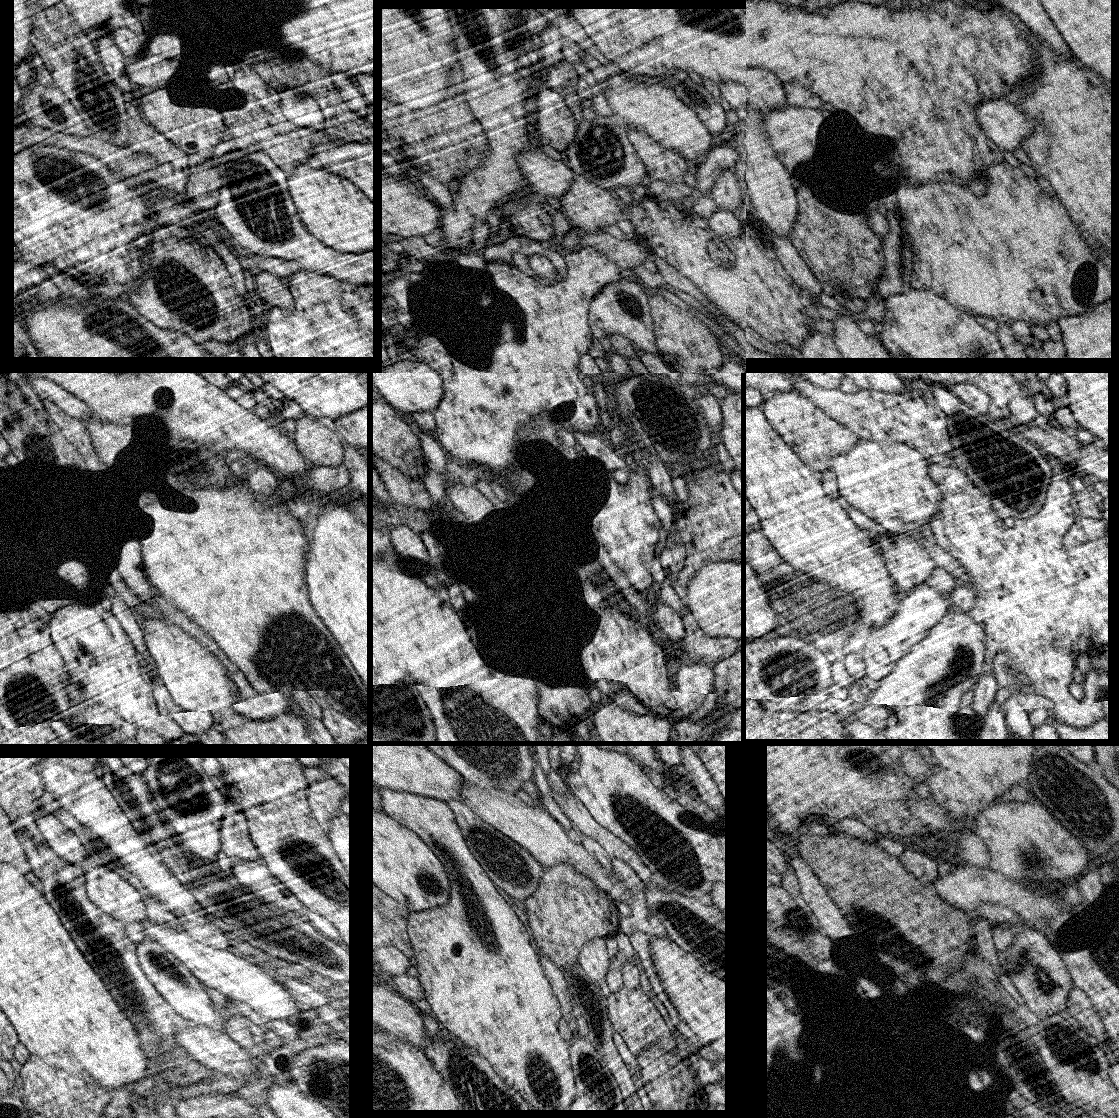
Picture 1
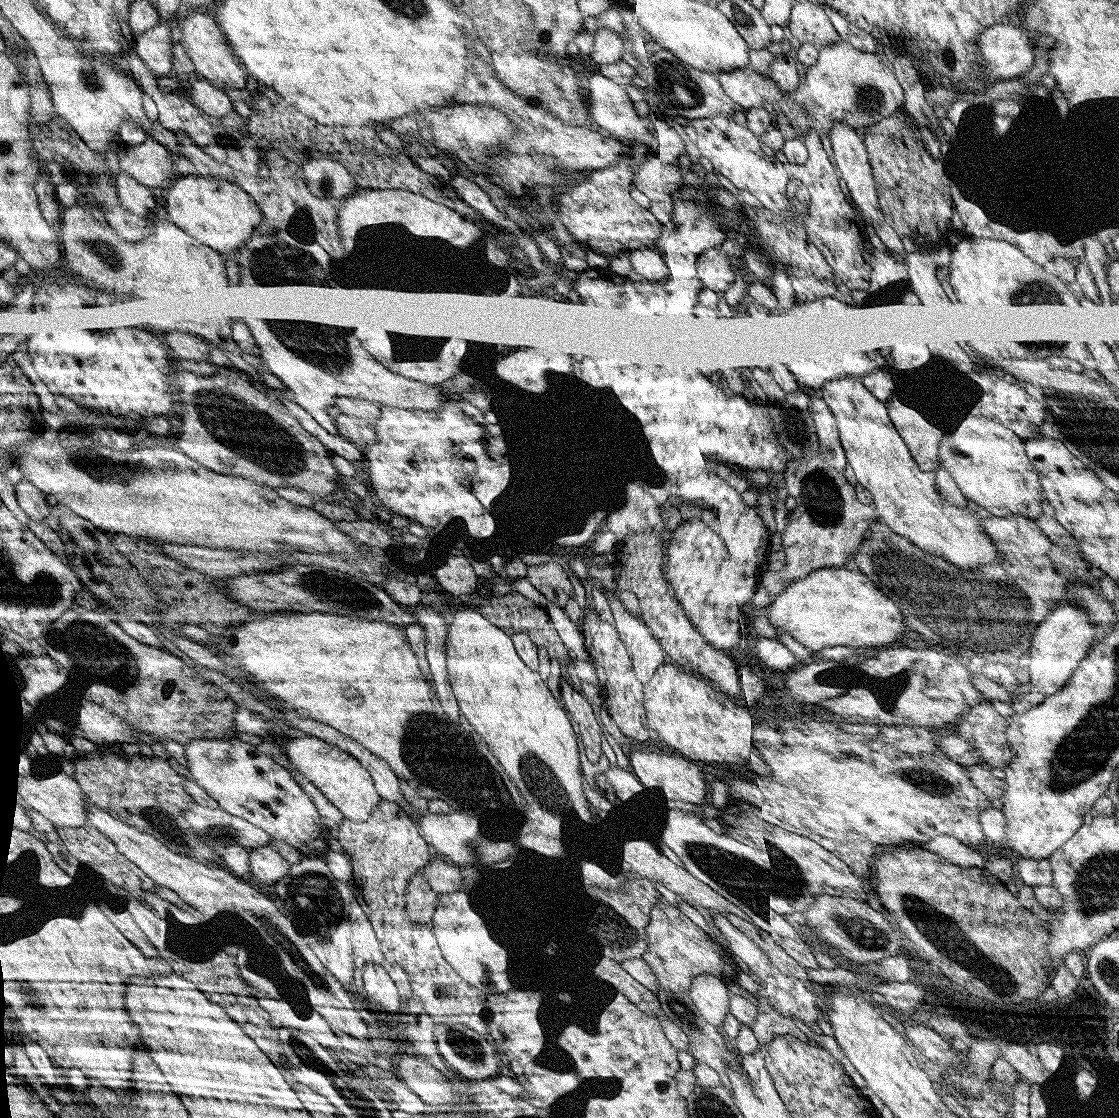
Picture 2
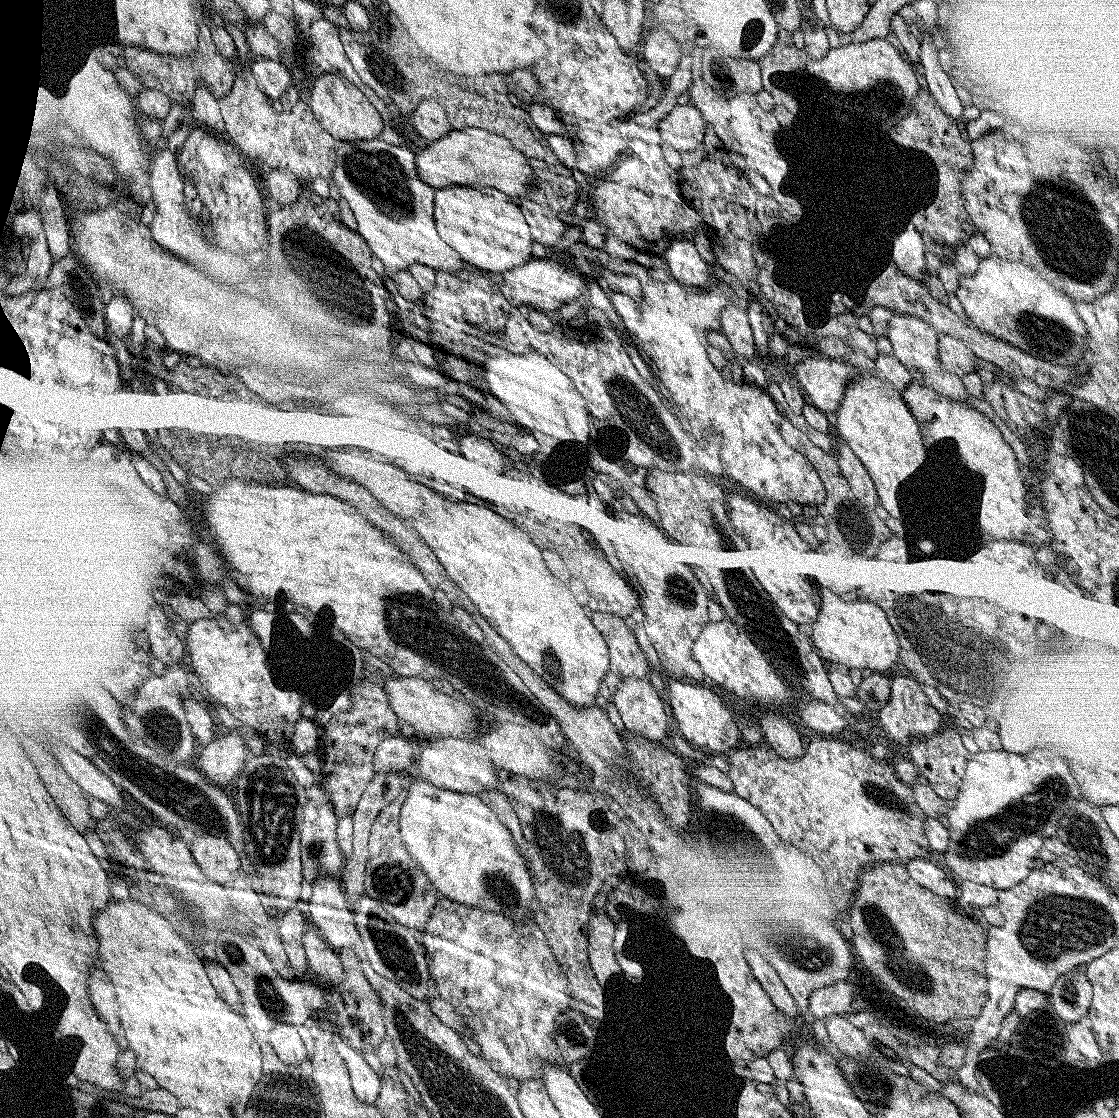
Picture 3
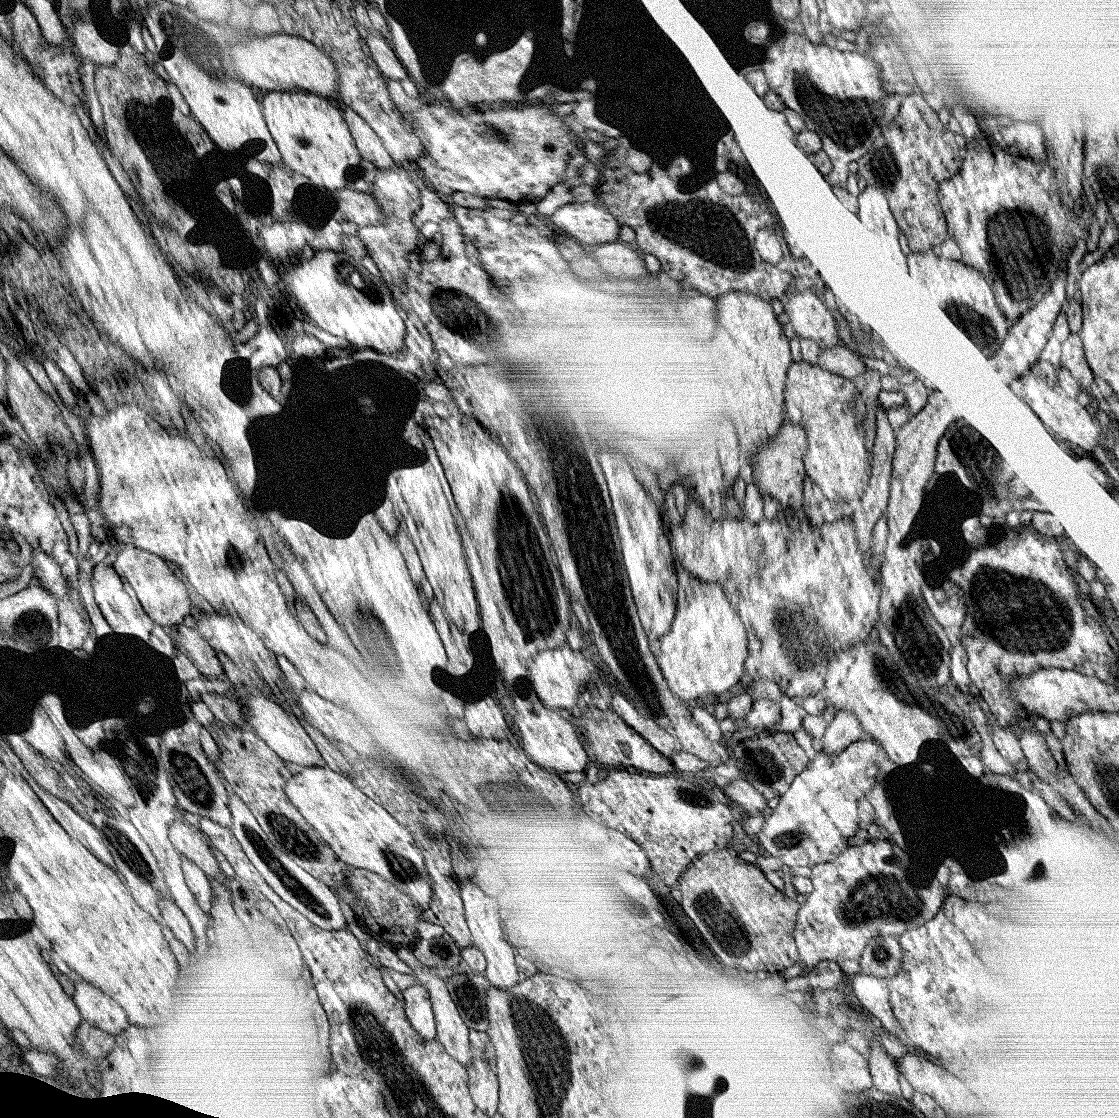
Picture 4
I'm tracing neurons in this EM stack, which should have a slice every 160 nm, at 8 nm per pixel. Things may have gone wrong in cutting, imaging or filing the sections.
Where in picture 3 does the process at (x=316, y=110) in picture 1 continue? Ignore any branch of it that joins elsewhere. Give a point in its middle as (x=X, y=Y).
(x=431, y=120)

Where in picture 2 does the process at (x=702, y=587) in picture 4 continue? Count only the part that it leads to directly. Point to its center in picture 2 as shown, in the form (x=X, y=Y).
(x=832, y=606)

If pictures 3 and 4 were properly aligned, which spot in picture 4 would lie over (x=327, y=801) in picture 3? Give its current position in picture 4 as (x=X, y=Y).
(x=197, y=738)

